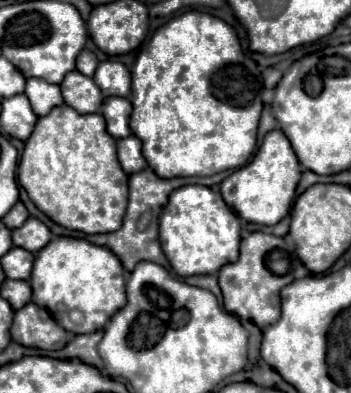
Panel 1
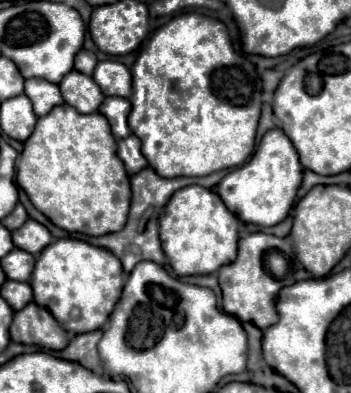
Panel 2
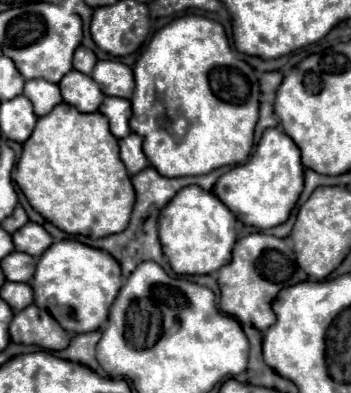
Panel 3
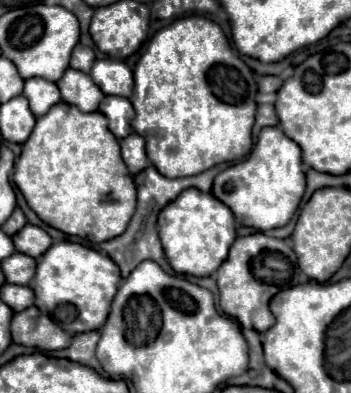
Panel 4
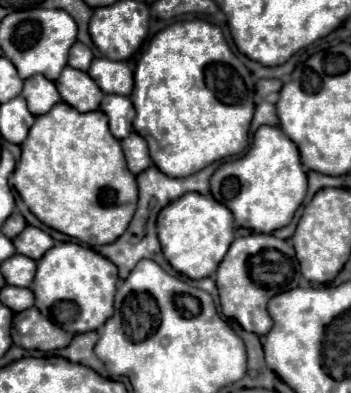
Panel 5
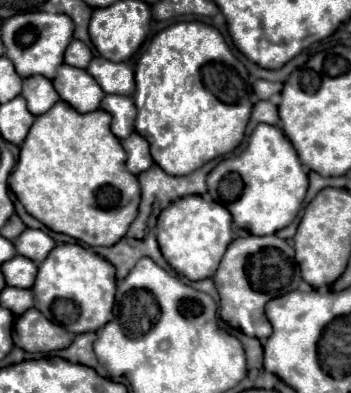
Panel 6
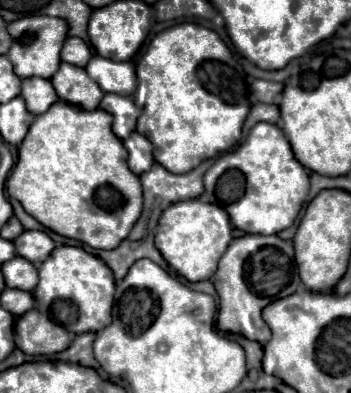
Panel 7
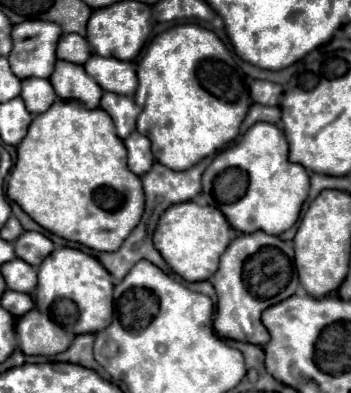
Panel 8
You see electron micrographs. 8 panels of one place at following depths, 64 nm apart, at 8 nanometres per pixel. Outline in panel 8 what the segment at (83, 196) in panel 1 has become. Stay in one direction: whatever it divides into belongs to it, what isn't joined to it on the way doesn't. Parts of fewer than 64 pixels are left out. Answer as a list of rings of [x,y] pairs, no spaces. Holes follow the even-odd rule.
[[[56,100],[52,104],[52,108],[48,108],[48,112],[42,112],[40,116],[34,116],[34,120],[32,120],[32,124],[28,128],[28,134],[24,136],[24,140],[18,146],[18,158],[16,158],[14,170],[10,174],[6,194],[34,222],[38,222],[44,230],[48,230],[52,234],[58,234],[58,236],[62,236],[62,238],[66,238],[70,242],[78,242],[82,246],[88,246],[92,250],[98,250],[98,252],[114,252],[114,250],[118,250],[122,246],[122,242],[126,240],[126,236],[138,226],[138,222],[142,218],[142,212],[144,212],[144,190],[142,190],[142,182],[140,182],[140,178],[136,174],[128,172],[128,168],[126,168],[126,148],[124,148],[122,140],[116,136],[116,128],[112,128],[112,118],[102,108],[88,110],[88,108],[84,108],[84,104],[76,104],[76,100]]]

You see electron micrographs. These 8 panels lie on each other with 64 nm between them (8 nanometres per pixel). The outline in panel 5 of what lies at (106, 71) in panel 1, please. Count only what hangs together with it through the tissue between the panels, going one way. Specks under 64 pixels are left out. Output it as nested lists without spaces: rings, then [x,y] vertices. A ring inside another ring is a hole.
[[[96,58],[92,60],[92,66],[88,74],[104,88],[106,94],[120,94],[120,96],[130,96],[132,92],[132,70],[128,68],[126,62],[114,62],[108,58]]]

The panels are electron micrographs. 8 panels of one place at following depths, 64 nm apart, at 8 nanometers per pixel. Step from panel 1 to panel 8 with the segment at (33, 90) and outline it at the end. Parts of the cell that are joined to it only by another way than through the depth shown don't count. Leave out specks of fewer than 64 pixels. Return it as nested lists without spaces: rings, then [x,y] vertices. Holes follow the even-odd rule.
[[[26,78],[26,80],[22,80],[20,96],[26,102],[28,112],[32,112],[32,114],[46,112],[52,106],[52,102],[56,100],[56,92],[54,92],[52,84],[44,78]]]

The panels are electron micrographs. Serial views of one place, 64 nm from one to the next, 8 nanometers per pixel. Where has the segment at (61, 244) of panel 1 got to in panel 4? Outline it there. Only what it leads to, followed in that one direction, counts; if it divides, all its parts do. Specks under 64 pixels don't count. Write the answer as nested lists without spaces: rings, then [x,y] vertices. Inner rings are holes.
[[[58,242],[52,244],[52,248],[48,248],[48,252],[38,262],[30,288],[36,294],[34,306],[38,306],[40,312],[54,318],[62,330],[78,334],[98,330],[106,322],[118,282],[120,270],[108,256],[84,248],[82,244]]]

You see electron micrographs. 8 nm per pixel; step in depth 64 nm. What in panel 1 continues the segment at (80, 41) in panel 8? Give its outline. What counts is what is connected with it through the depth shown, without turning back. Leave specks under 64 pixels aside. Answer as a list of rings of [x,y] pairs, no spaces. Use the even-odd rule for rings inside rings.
[[[82,50],[80,56],[76,58],[76,70],[78,70],[78,72],[84,72],[86,76],[94,76],[96,66],[98,66],[98,58],[96,58],[96,54],[90,52],[90,50]]]

